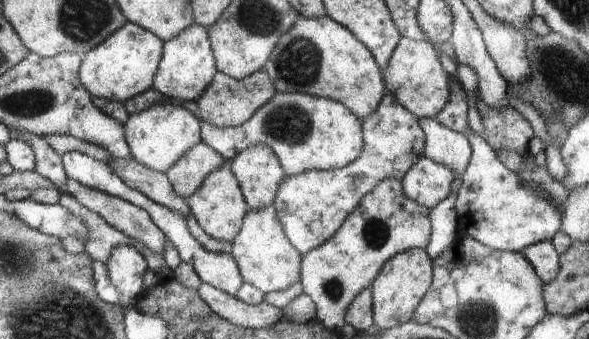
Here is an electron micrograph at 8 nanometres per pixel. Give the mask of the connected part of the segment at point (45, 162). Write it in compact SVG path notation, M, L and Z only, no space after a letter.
M34 135L27 142L33 147L36 154L36 165L33 171L52 180L57 188L64 192L68 174L64 169L63 156L53 150L53 147L43 136Z

